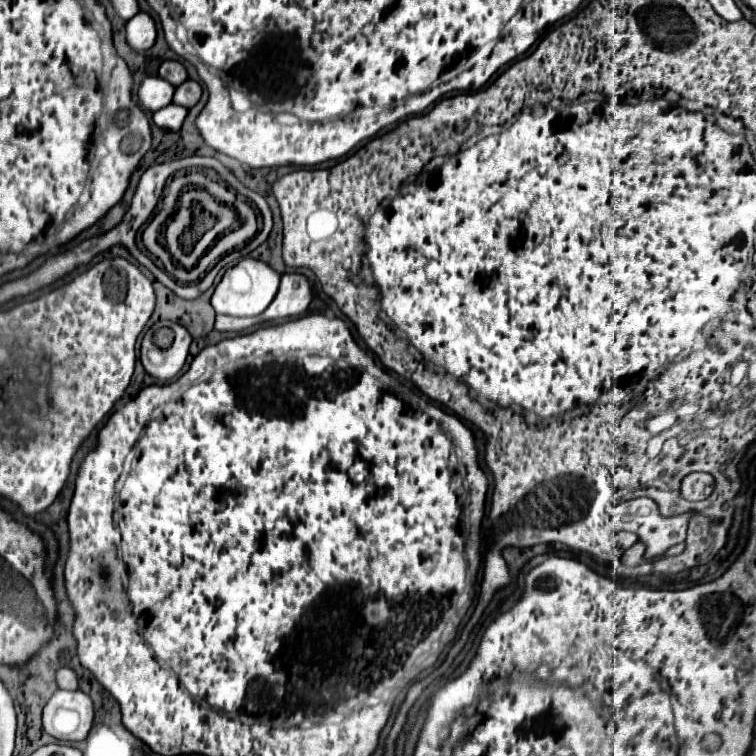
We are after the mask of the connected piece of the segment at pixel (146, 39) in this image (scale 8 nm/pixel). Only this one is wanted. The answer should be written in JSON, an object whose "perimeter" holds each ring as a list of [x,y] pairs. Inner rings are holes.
{"perimeter":[[[138,13],[126,23],[126,43],[130,49],[142,53],[148,51],[156,41],[156,27],[148,13]]]}

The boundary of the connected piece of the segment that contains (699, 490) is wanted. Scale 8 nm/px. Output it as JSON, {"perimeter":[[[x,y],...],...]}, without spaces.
{"perimeter":[[[694,472],[684,478],[680,495],[688,501],[702,501],[712,494],[714,486],[715,480],[710,474]]]}

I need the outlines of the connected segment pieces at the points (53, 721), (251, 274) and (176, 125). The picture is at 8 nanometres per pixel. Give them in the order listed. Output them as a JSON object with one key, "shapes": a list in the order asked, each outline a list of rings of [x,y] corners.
{"shapes":[[[[58,689],[44,707],[42,727],[60,741],[82,741],[92,727],[92,719],[94,707],[86,693]]],[[[242,259],[238,265],[226,269],[222,281],[216,285],[212,295],[212,307],[220,315],[232,315],[232,317],[254,317],[260,315],[274,299],[280,285],[280,275],[270,269],[266,263],[256,259]]],[[[170,103],[170,105],[162,107],[162,109],[158,109],[158,111],[152,115],[152,121],[154,121],[154,125],[160,127],[160,129],[166,129],[166,131],[180,131],[186,113],[188,113],[186,107],[180,107],[180,105]]]]}

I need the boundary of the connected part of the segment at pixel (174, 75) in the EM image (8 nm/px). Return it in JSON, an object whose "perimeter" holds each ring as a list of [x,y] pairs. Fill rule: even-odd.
{"perimeter":[[[164,61],[164,63],[160,65],[158,75],[160,75],[162,79],[166,79],[168,83],[172,83],[174,87],[180,85],[180,83],[184,83],[184,81],[188,79],[184,65],[178,63],[178,61]]]}

